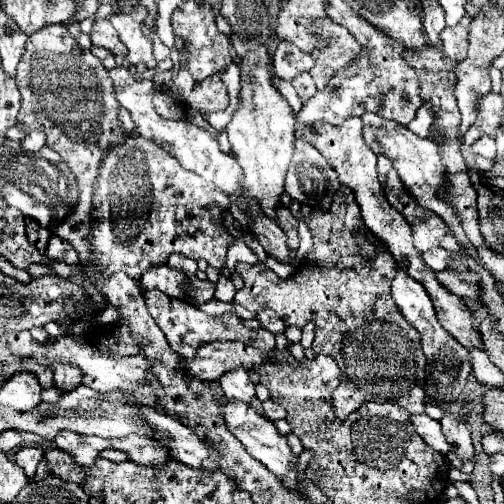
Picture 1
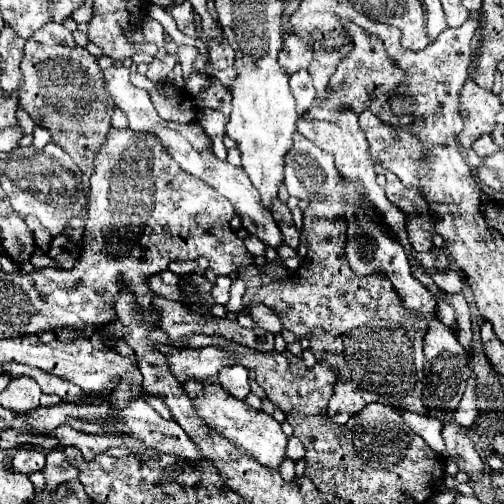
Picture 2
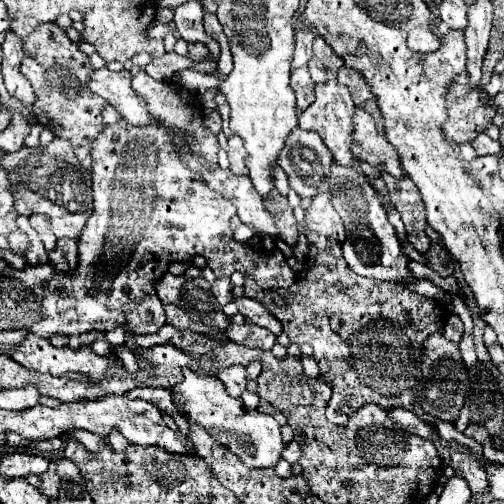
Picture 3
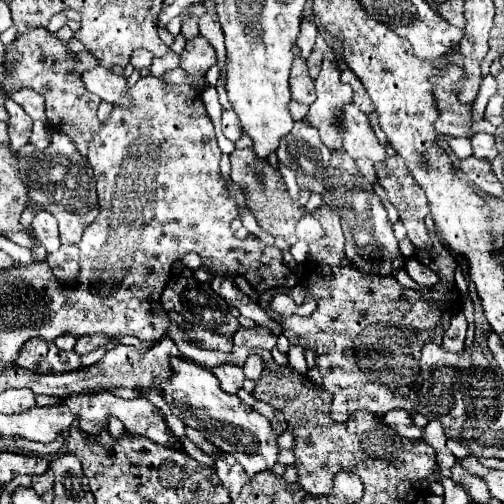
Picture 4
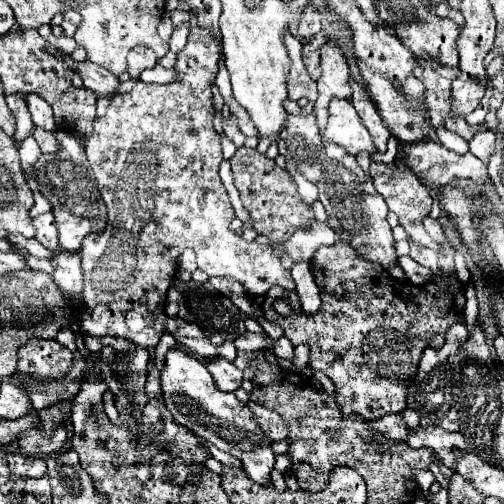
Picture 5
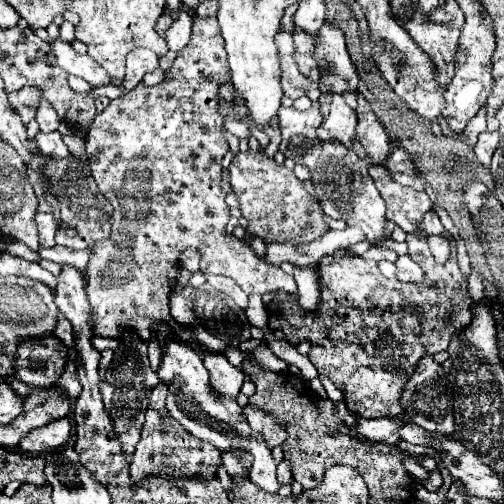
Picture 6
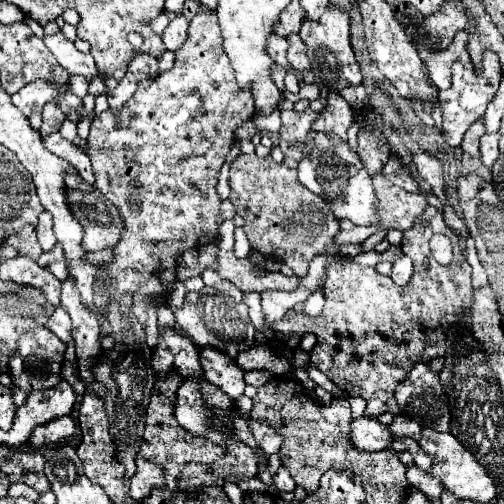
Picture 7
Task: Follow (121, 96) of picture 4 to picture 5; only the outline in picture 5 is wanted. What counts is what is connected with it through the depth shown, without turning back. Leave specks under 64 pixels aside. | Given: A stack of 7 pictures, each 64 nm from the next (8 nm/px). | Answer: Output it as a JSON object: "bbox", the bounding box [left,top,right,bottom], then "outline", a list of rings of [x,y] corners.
{"bbox":[60,52,120,98],"outline":[[[60,52],[60,54],[62,54],[62,62],[64,62],[70,70],[82,74],[80,78],[84,80],[84,86],[90,88],[92,92],[96,92],[96,96],[106,96],[106,98],[110,98],[112,92],[120,86],[120,80],[118,80],[116,76],[112,76],[112,72],[108,72],[106,68],[100,68],[98,64],[94,64],[94,62],[90,62],[90,60],[74,62],[70,54],[64,54],[64,52]]]}

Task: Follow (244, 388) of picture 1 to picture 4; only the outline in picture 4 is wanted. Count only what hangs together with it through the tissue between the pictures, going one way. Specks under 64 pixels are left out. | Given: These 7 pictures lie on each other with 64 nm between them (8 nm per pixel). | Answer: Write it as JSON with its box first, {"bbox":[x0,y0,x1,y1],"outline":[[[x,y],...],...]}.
{"bbox":[212,364,244,394],"outline":[[[222,364],[222,366],[212,368],[212,374],[220,380],[220,388],[224,388],[224,392],[228,392],[228,394],[236,394],[236,390],[242,388],[244,372],[240,366]]]}

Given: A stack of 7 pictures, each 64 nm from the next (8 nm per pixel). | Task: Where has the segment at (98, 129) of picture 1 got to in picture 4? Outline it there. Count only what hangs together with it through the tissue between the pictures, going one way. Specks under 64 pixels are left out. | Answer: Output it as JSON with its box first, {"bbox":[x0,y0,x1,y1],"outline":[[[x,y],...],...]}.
{"bbox":[4,28,100,156],"outline":[[[32,28],[26,34],[18,34],[14,40],[14,46],[20,52],[20,60],[4,74],[6,78],[4,90],[12,94],[20,88],[32,88],[38,94],[42,94],[46,100],[50,124],[52,124],[52,118],[58,118],[58,122],[54,124],[56,130],[60,130],[62,134],[68,134],[78,146],[78,150],[82,152],[82,156],[86,156],[86,146],[90,138],[96,134],[96,128],[100,126],[100,120],[96,118],[100,98],[92,96],[84,88],[80,76],[76,74],[76,62],[72,58],[72,52],[64,48],[62,40],[58,40],[44,28]]]}

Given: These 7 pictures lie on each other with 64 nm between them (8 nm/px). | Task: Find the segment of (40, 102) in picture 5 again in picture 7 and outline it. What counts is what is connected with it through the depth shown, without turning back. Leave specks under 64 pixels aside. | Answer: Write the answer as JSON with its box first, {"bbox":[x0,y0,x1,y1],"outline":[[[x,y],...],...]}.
{"bbox":[40,102,66,136],"outline":[[[52,102],[52,104],[46,104],[44,110],[42,110],[42,114],[44,114],[44,122],[42,122],[42,126],[40,126],[40,134],[42,134],[42,136],[50,136],[50,134],[58,132],[58,128],[62,126],[62,122],[66,120],[64,112],[62,112],[60,106],[54,104],[54,102]]]}

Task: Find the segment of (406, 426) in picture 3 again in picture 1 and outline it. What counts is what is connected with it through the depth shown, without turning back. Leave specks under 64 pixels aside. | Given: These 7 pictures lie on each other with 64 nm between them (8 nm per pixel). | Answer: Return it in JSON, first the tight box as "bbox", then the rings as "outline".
{"bbox":[410,414,448,454],"outline":[[[412,414],[412,416],[410,416],[410,422],[414,424],[416,432],[422,436],[422,440],[424,440],[430,448],[434,448],[436,452],[448,454],[448,442],[446,442],[444,436],[442,436],[440,422],[432,420],[432,418],[426,416],[426,414]]]}

